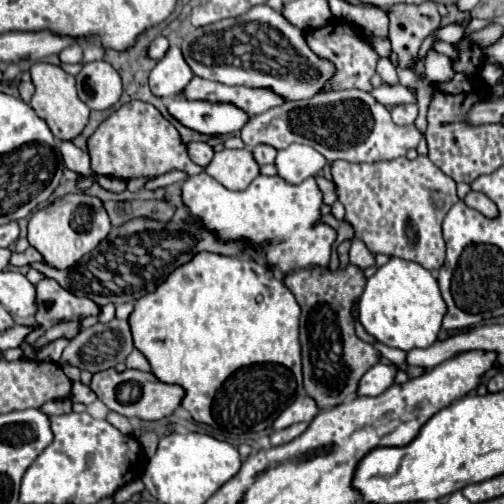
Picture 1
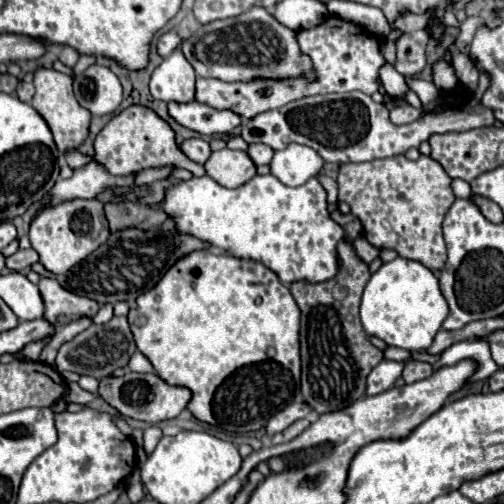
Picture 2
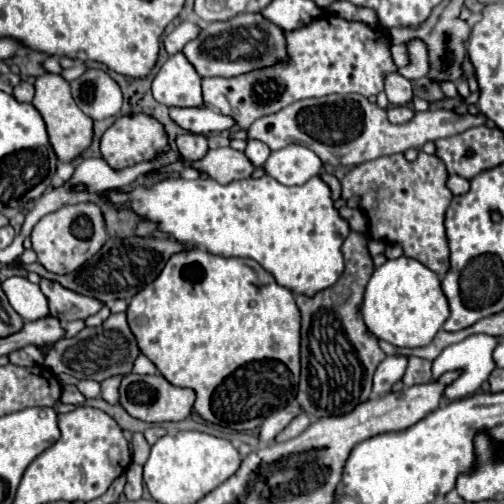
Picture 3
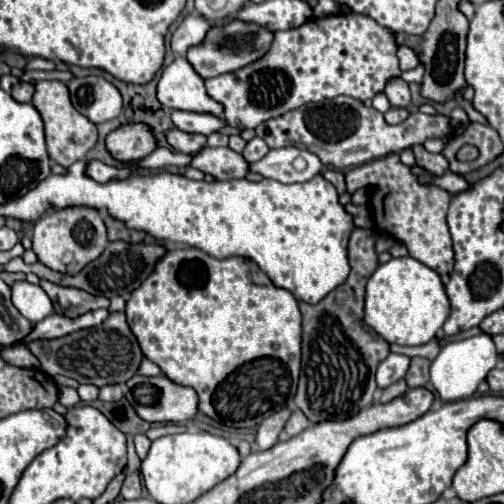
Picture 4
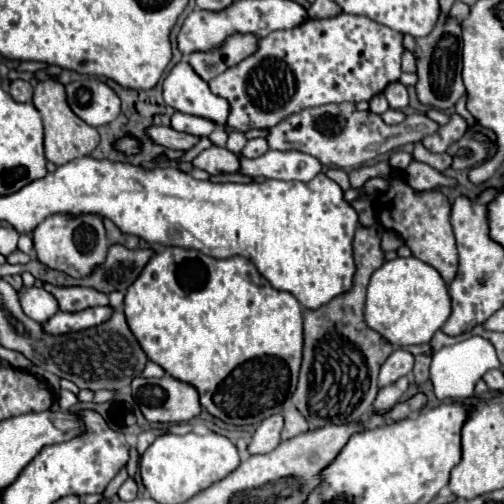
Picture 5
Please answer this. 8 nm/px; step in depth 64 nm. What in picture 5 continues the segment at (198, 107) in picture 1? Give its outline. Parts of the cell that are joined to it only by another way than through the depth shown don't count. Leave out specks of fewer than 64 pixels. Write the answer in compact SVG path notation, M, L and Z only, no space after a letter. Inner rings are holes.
M174 112L170 126L178 132L186 132L186 134L194 134L194 136L208 136L216 124L212 124L210 120L200 120L198 116L188 116L182 112Z

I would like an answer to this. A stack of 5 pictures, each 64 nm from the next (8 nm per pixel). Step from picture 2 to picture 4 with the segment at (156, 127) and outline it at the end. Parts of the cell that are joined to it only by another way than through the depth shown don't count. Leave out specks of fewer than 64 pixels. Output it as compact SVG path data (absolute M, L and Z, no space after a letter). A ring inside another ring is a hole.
M126 124L108 134L106 148L116 160L128 162L146 158L156 148L156 142L146 124Z

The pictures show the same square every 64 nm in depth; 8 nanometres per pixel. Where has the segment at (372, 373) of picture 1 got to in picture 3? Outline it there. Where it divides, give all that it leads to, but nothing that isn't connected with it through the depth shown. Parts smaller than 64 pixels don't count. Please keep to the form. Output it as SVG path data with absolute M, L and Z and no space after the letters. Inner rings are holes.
M386 356L382 360L382 364L376 368L376 374L374 374L374 392L376 394L390 392L392 384L402 380L406 364L408 364L406 356Z

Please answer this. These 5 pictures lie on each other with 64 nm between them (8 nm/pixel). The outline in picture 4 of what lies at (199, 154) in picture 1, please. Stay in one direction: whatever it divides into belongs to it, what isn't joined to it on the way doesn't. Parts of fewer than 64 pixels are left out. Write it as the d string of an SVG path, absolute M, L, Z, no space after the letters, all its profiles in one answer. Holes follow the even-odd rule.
M176 128L166 132L166 140L174 150L184 152L184 154L198 154L206 146L206 136L202 136L202 134L186 134L186 132L180 132Z

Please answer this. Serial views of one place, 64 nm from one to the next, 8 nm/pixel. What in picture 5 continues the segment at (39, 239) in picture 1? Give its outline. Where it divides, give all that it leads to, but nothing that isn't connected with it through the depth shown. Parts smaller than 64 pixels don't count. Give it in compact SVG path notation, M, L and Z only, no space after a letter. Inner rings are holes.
M52 214L46 220L42 220L40 226L32 232L32 240L38 260L44 266L66 272L72 278L84 278L92 274L92 270L106 260L106 252L108 252L108 240L106 240L102 218L92 214L84 214L78 218Z

